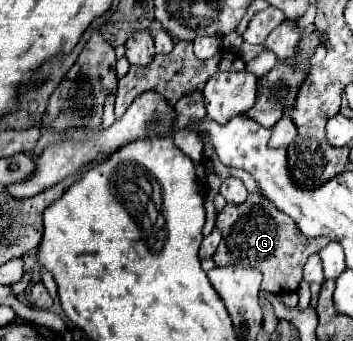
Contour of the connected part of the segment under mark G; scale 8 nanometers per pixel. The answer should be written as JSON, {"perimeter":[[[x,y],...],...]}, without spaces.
{"perimeter":[[[250,192],[242,204],[226,204],[216,218],[216,226],[222,230],[222,242],[214,254],[216,266],[260,270],[264,276],[262,290],[270,294],[296,292],[302,282],[302,268],[308,256],[330,242],[328,238],[304,238],[298,224],[258,192]]]}

